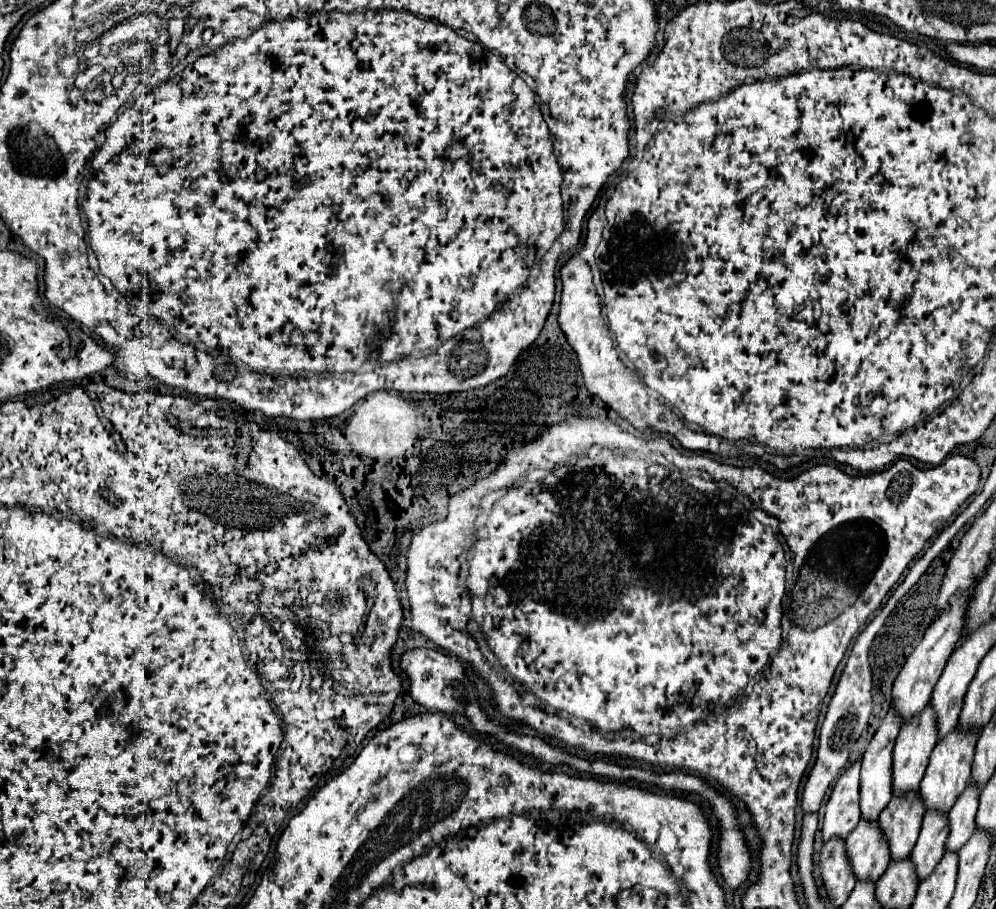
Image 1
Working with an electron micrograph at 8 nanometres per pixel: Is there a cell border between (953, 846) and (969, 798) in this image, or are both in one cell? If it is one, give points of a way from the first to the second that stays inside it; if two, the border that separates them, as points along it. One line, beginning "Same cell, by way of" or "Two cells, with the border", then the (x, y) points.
Same cell, by way of (957, 822)

